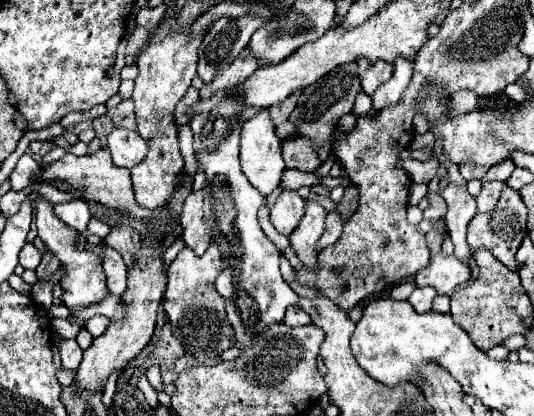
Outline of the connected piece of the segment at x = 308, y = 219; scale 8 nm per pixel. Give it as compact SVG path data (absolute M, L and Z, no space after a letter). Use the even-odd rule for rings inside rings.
M308 200L306 214L304 214L300 226L292 232L290 244L296 250L302 264L308 268L316 266L316 242L326 228L326 216L328 216L328 212L318 202Z

